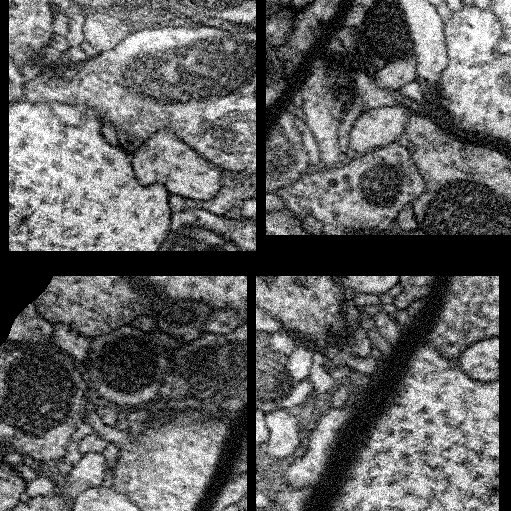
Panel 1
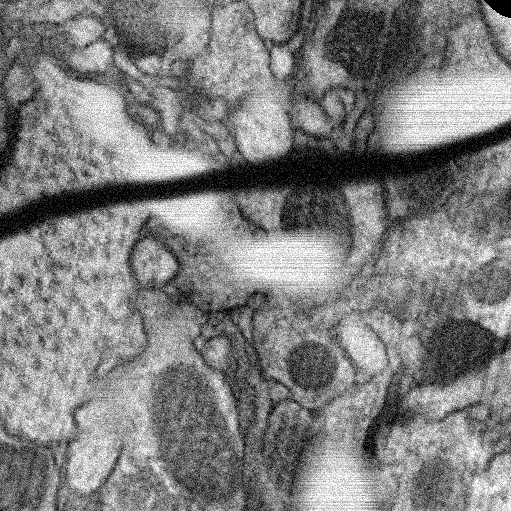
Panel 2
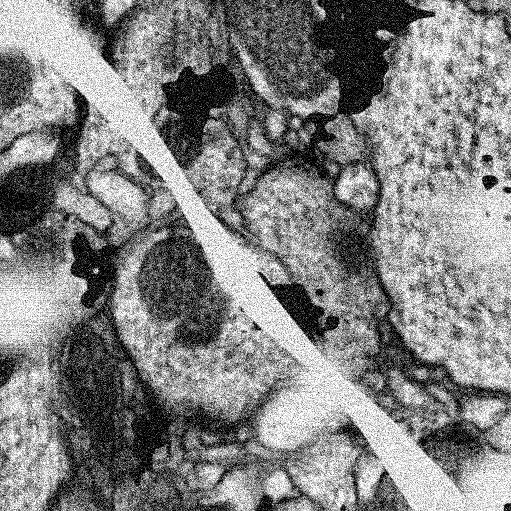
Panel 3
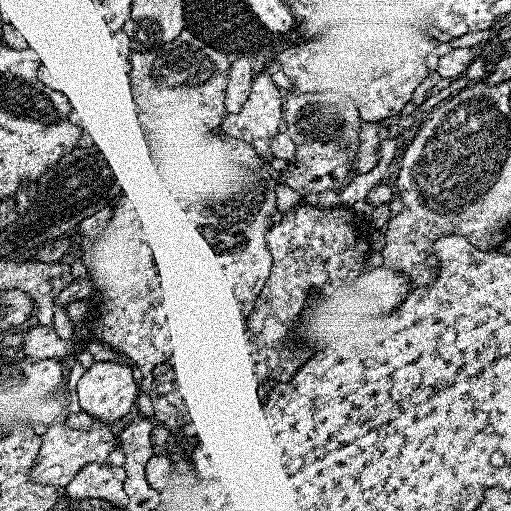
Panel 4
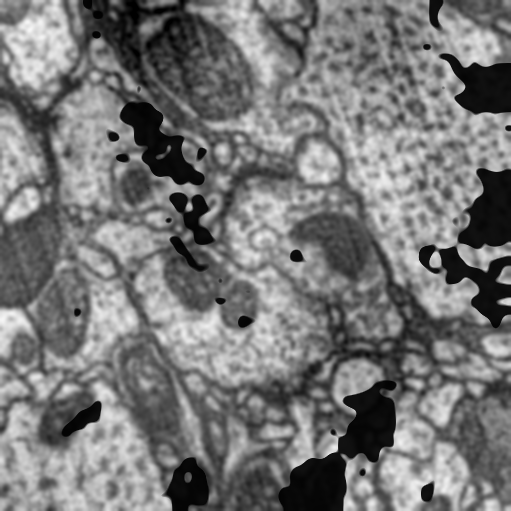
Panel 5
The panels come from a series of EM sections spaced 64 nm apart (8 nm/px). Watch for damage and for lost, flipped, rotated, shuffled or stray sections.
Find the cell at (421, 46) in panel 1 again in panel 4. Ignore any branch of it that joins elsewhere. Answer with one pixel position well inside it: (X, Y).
(272, 14)

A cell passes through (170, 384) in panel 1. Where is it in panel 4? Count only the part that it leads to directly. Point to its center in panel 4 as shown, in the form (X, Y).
(52, 251)

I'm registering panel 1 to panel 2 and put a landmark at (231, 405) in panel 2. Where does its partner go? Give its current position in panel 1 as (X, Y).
(160, 31)

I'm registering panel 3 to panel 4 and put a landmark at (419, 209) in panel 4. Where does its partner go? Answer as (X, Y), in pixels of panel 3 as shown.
(310, 107)

